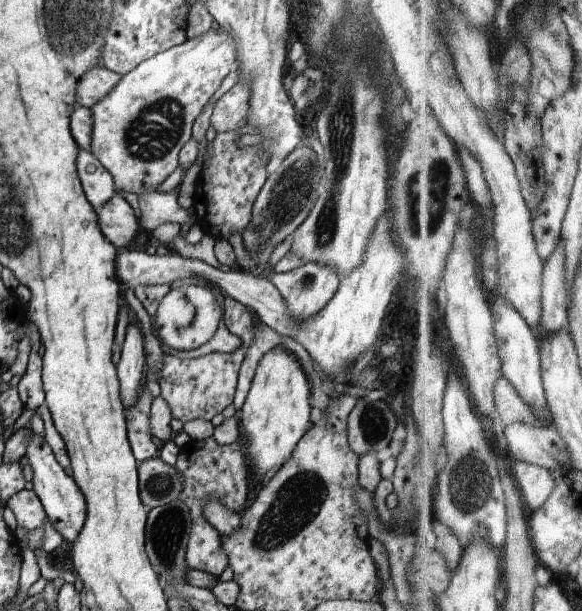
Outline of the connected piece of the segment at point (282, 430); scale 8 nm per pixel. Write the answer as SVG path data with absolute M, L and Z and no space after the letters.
M281 345L270 349L257 364L246 400L239 410L241 441L247 459L253 465L253 476L283 465L293 448L311 427L309 420L309 394L311 382L297 357Z

